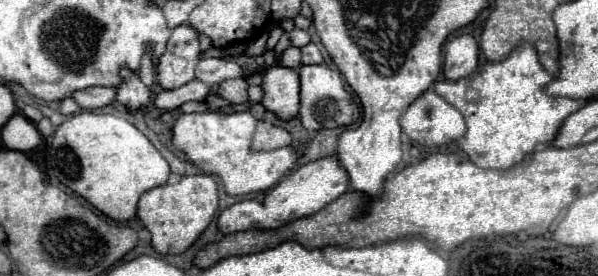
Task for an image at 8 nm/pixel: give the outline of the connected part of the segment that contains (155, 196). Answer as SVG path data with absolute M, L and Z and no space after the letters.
M212 175L182 177L176 185L160 185L146 191L138 203L138 217L152 233L152 247L166 253L184 253L210 225L218 211L218 185Z

